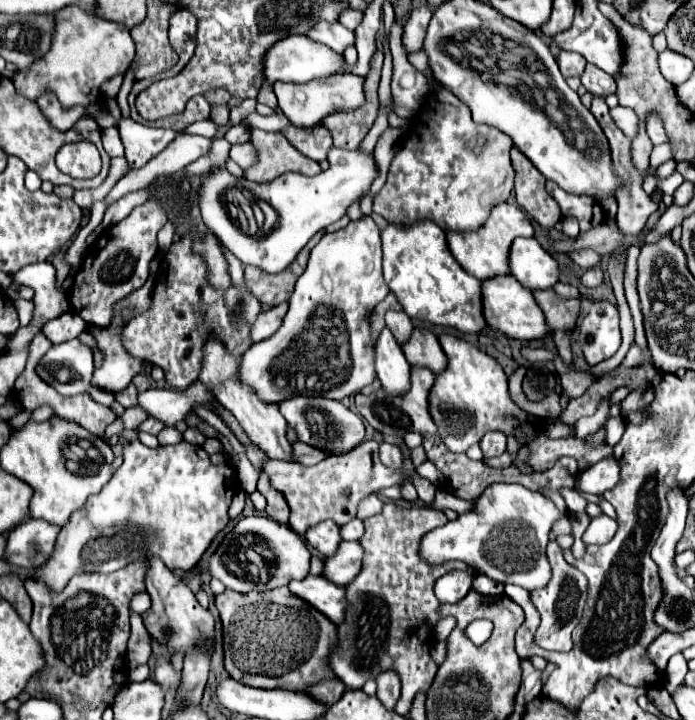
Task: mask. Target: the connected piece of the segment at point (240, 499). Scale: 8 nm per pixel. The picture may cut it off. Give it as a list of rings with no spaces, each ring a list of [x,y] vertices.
[[[238,489],[238,491],[236,491],[236,495],[234,495],[234,499],[232,499],[230,511],[228,511],[230,519],[236,519],[236,517],[242,513],[242,509],[244,509],[244,503],[246,503],[246,491]]]

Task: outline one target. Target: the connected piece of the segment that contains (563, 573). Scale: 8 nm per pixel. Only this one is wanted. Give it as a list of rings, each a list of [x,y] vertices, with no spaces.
[[[556,541],[548,543],[546,555],[548,555],[548,561],[550,561],[550,567],[552,567],[552,577],[550,577],[546,587],[530,593],[536,609],[542,615],[542,623],[536,631],[536,643],[544,649],[570,651],[572,649],[570,633],[582,619],[582,611],[584,611],[584,605],[586,605],[586,597],[588,597],[588,579],[582,571],[578,571],[574,565],[564,561],[562,549]]]

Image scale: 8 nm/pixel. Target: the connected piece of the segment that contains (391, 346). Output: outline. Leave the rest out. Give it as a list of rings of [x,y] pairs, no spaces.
[[[388,327],[382,329],[374,349],[376,349],[376,357],[374,357],[376,375],[382,387],[386,389],[386,393],[388,395],[406,393],[406,387],[410,387],[410,379],[408,379],[410,363],[402,355],[402,349]]]

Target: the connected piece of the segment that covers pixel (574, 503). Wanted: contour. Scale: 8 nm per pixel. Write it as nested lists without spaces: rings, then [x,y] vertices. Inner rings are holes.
[[[564,487],[560,489],[560,493],[566,501],[567,509],[570,513],[585,511],[587,501],[575,489]]]

